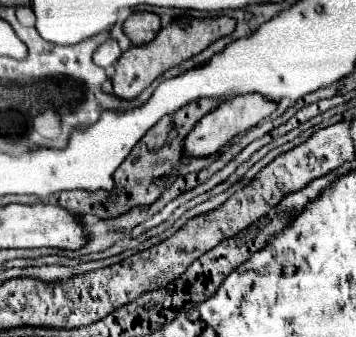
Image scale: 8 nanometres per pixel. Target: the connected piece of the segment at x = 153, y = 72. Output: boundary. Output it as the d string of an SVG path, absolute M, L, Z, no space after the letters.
M218 16L218 18L202 18L202 20L194 20L194 26L190 26L188 30L182 30L178 26L178 22L170 22L166 28L162 28L156 38L148 44L142 46L132 46L130 50L126 50L120 60L116 62L116 72L112 76L112 84L114 84L114 94L118 98L126 98L132 100L136 98L144 88L148 88L158 76L162 76L166 70L170 70L172 66L200 54L206 46L210 46L214 40L232 34L236 28L236 20L228 18L228 16Z

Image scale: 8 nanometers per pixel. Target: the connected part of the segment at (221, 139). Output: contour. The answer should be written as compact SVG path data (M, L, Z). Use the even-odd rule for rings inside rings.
M246 94L246 96L236 96L232 100L224 100L218 108L208 112L196 126L194 130L184 138L184 154L194 156L194 158L206 158L216 154L222 146L226 146L236 134L246 132L254 128L258 122L262 122L262 116L268 118L276 110L276 104L262 98L260 94Z

